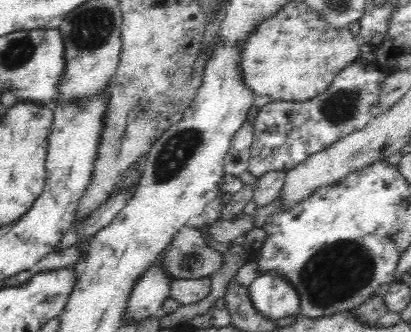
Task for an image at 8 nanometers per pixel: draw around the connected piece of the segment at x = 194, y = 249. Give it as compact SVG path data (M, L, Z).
M184 225L162 254L162 267L174 279L209 277L222 268L224 257L209 247L200 230Z

